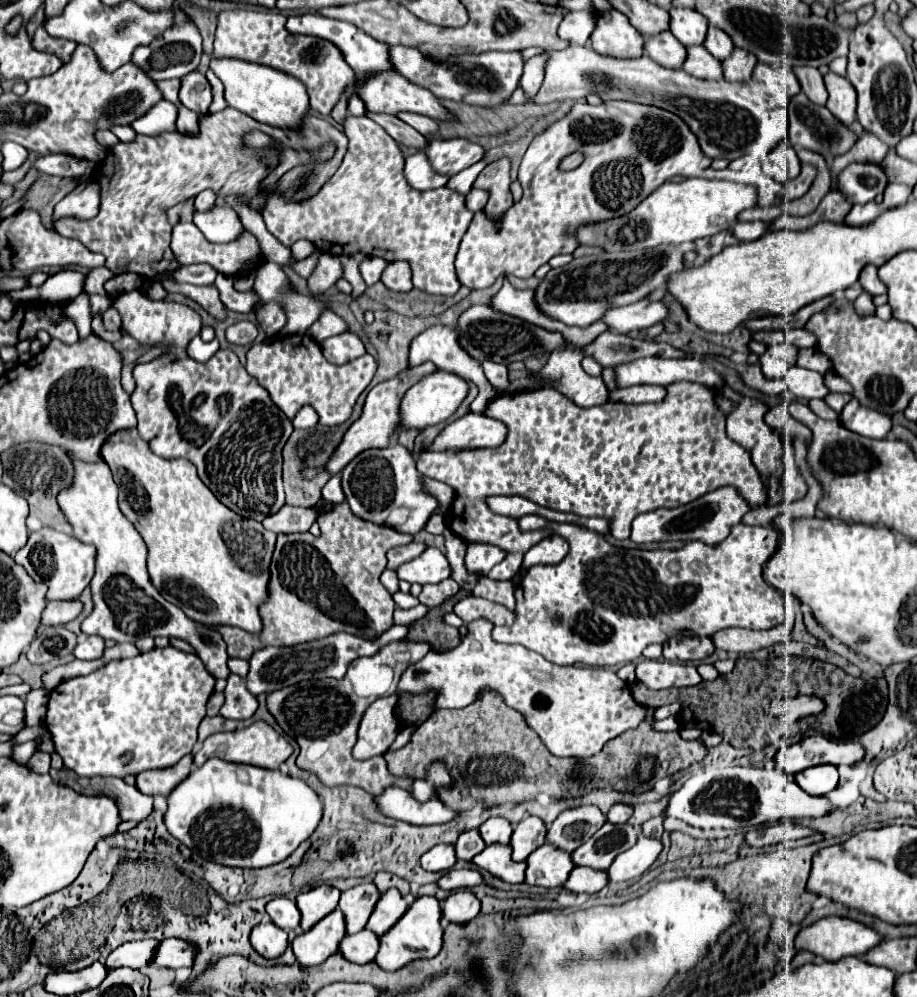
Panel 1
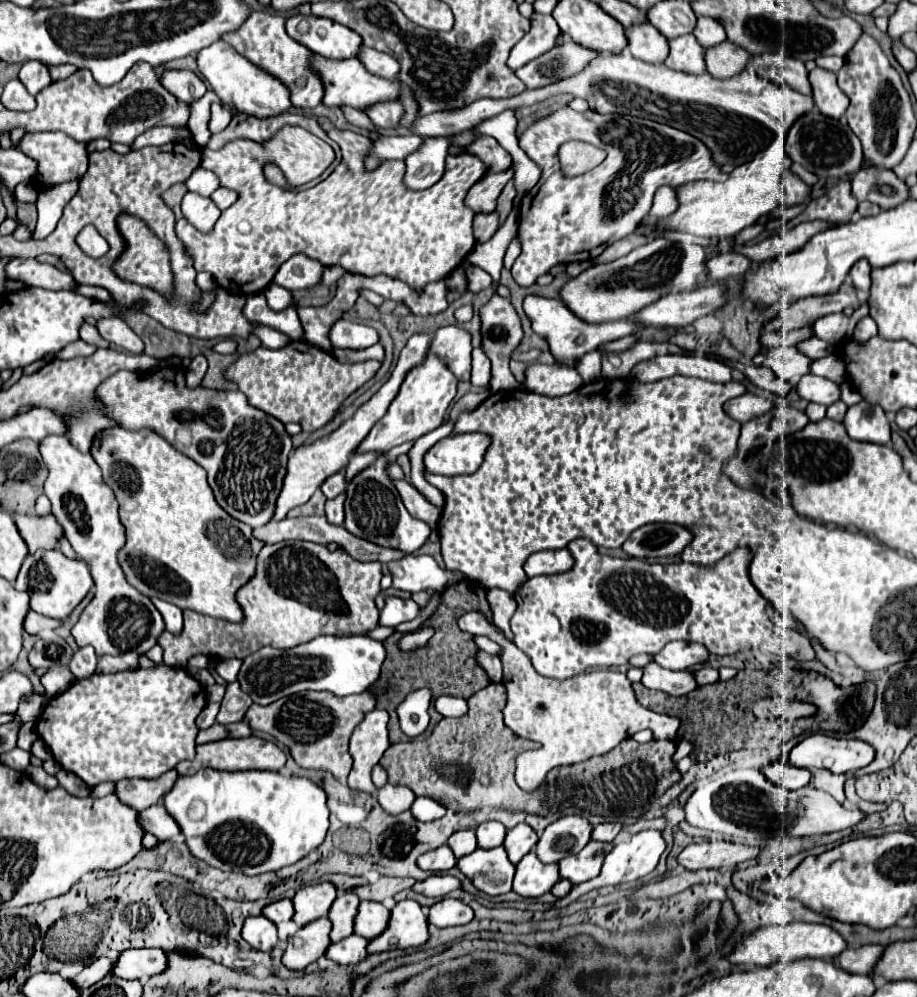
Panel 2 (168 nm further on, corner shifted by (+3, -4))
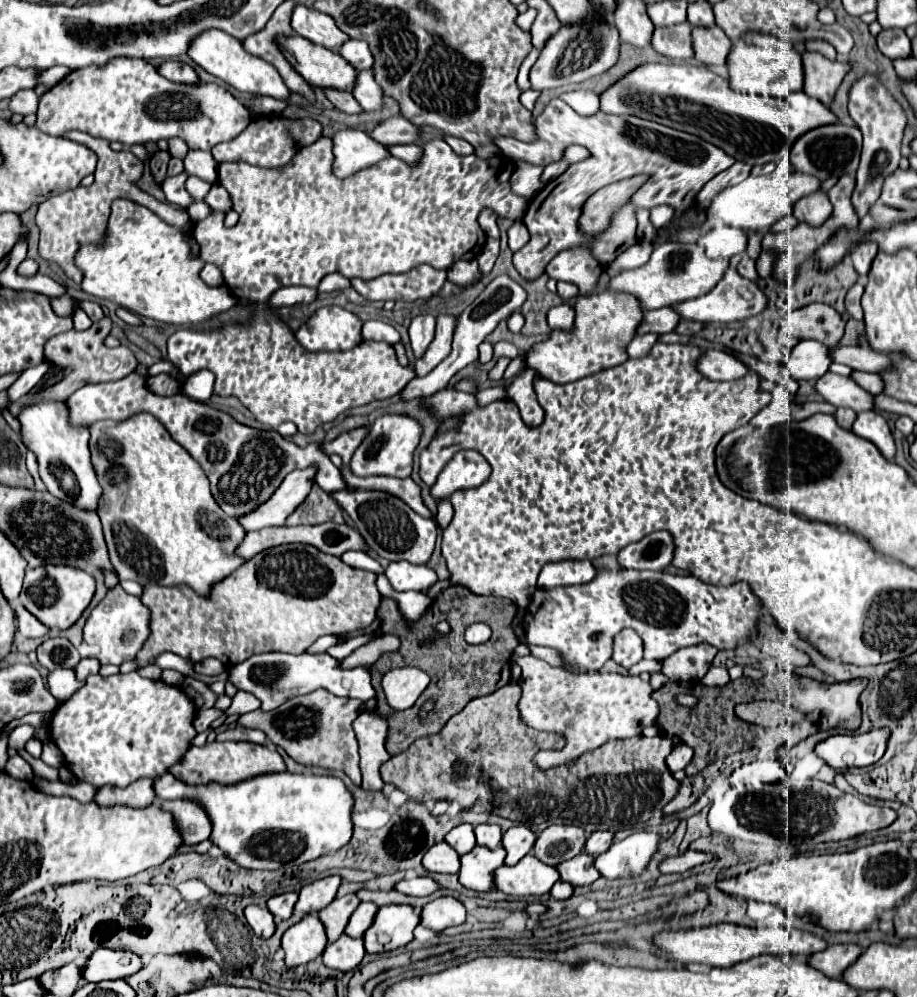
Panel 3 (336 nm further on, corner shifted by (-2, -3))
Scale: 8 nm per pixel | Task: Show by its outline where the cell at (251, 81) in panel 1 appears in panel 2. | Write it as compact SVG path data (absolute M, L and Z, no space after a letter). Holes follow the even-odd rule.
M218 40L218 42L202 48L198 52L196 60L198 60L198 68L200 68L202 76L210 82L212 90L222 100L222 104L226 108L230 108L232 112L242 112L242 114L256 116L256 118L270 118L270 116L288 112L292 108L290 90L278 78L260 70L250 60L240 56L230 44Z

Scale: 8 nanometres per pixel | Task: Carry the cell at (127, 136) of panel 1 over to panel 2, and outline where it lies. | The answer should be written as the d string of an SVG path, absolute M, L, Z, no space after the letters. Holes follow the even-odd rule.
M158 126L158 128L150 128L150 132L146 130L142 136L138 136L132 142L130 150L138 150L138 148L144 148L144 146L162 146L166 142L176 142L178 138L192 138L190 128L176 130L174 126Z

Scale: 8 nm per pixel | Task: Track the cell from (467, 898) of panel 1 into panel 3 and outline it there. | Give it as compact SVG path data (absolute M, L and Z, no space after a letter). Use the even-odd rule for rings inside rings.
M439 897L429 901L421 911L421 925L431 931L443 931L465 921L465 907L455 897Z

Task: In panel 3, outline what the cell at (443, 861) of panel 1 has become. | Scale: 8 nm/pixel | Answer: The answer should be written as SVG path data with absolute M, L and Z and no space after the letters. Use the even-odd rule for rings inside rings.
M445 841L437 843L425 853L423 867L431 873L459 873L459 853Z

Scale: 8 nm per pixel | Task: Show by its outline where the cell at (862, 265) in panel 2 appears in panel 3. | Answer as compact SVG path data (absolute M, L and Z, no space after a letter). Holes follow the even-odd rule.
M861 241L859 245L855 245L855 247L851 249L849 259L851 259L855 271L857 271L861 277L867 277L867 271L869 271L869 267L871 267L871 261L875 259L877 251L879 251L879 247L877 247L875 241Z

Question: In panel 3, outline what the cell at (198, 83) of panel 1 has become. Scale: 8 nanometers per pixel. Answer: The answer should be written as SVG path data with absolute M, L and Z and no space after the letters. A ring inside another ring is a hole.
M165 61L159 65L157 69L165 79L175 81L175 83L199 83L197 73L193 71L193 67L181 63L181 61Z

